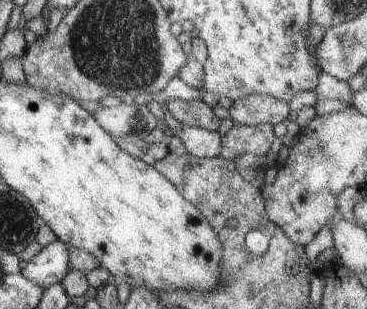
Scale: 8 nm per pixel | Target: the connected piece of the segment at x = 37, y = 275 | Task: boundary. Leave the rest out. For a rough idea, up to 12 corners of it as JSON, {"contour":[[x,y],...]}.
{"contour":[[68,244],[44,246],[23,274],[43,288],[68,273]]}

